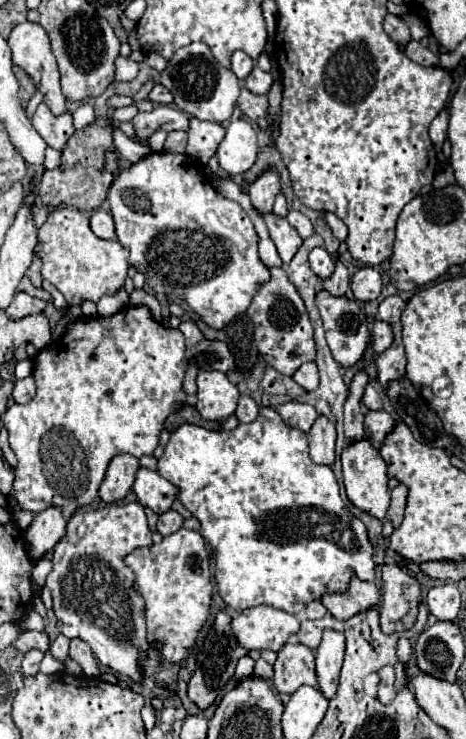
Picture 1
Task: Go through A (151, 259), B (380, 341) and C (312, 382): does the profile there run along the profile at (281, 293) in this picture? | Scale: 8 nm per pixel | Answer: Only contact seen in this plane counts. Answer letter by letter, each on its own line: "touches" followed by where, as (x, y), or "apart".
A: touches (258, 288)
B: apart
C: touches (301, 365)

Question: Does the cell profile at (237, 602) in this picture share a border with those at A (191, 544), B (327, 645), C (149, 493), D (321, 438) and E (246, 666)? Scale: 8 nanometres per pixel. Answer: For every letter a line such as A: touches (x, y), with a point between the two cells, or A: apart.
A: touches (211, 558)
B: apart
C: touches (169, 481)
D: touches (310, 456)
E: apart

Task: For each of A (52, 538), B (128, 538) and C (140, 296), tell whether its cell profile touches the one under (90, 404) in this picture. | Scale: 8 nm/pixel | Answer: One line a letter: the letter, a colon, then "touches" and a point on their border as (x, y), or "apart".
A: touches (54, 507)
B: touches (76, 510)
C: touches (149, 311)

